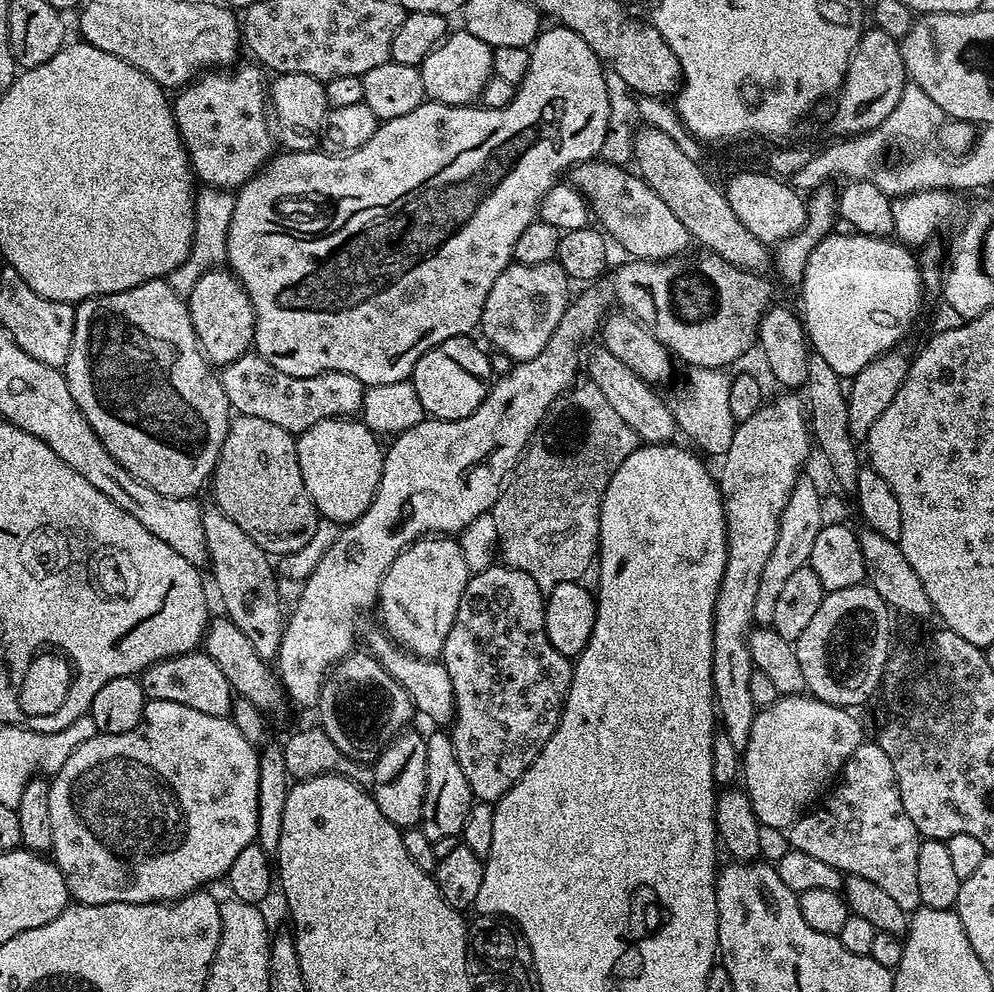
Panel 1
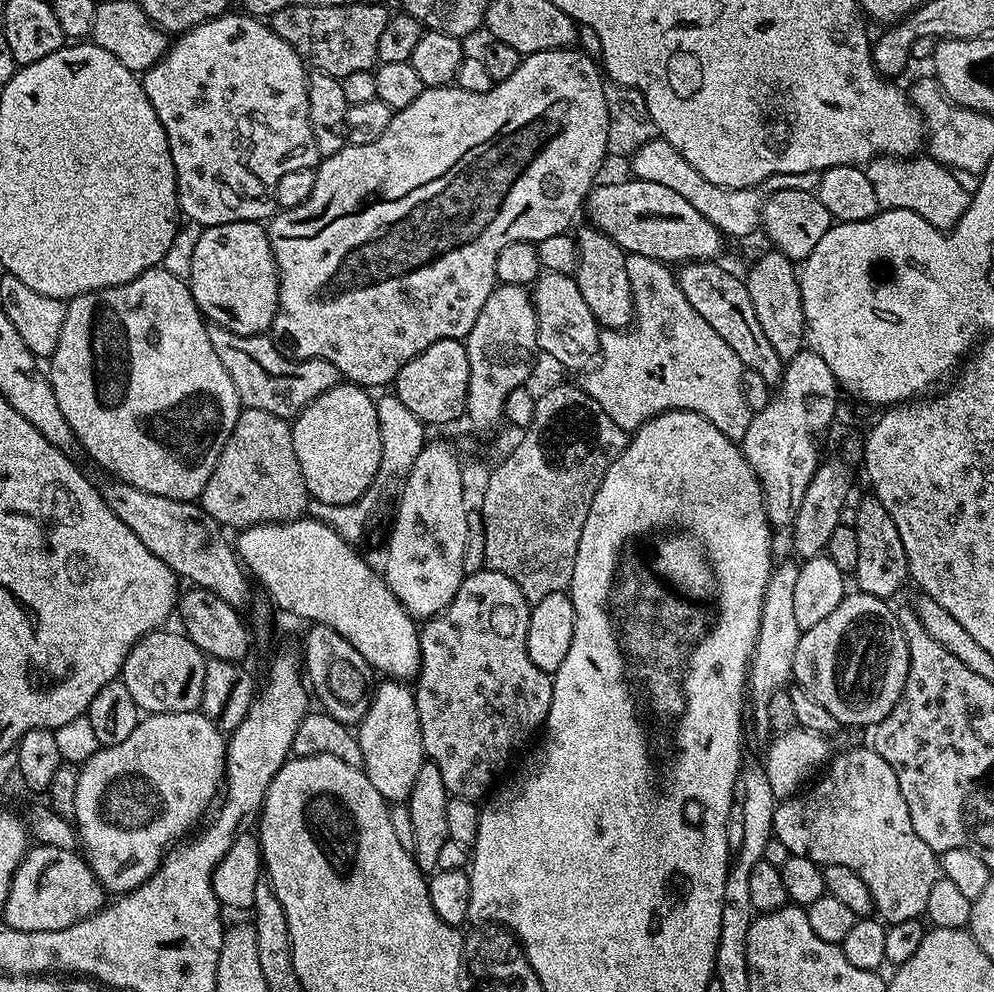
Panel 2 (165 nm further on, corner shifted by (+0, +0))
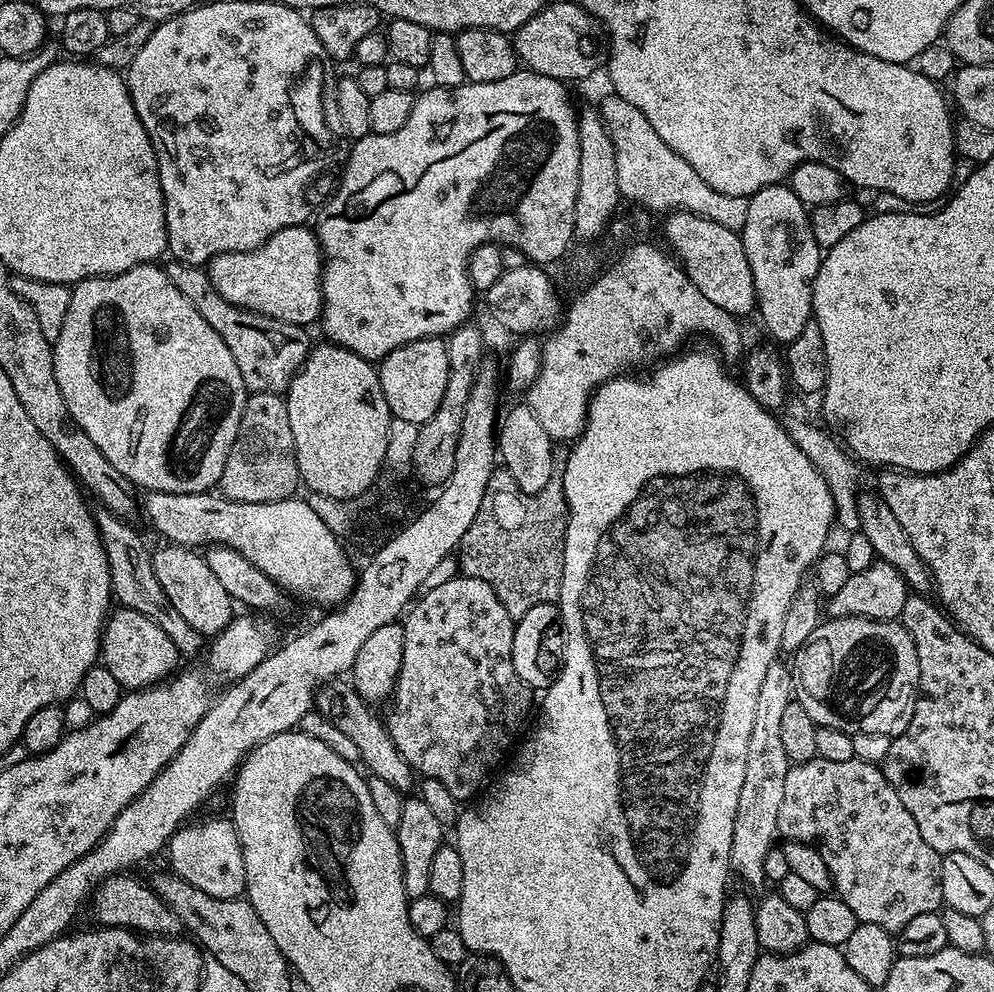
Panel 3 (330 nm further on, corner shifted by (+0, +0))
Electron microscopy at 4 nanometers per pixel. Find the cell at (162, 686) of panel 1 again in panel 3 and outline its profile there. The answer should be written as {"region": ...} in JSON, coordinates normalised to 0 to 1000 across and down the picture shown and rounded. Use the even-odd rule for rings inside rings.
{"region":[[[118,612],[105,627],[105,638],[101,641],[100,664],[103,666],[104,673],[111,675],[111,679],[119,683],[122,695],[140,696],[168,686],[178,676],[177,668],[182,668],[183,662],[177,656],[175,647],[171,647],[171,643],[167,643],[167,638],[160,631],[155,631],[155,627],[147,623],[147,619],[139,619],[139,615]]]}

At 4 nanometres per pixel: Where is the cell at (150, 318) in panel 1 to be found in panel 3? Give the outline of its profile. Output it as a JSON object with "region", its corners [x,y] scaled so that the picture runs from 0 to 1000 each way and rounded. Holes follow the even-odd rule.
{"region":[[[156,265],[140,266],[131,272],[121,274],[117,278],[92,278],[82,282],[72,290],[70,309],[66,313],[66,321],[62,325],[62,337],[52,348],[54,361],[54,381],[58,381],[58,393],[62,393],[62,402],[66,404],[66,413],[70,413],[70,421],[76,428],[107,458],[115,471],[125,479],[138,493],[149,496],[174,496],[175,498],[191,498],[216,493],[221,486],[221,479],[227,470],[227,462],[235,450],[235,442],[239,438],[239,429],[243,425],[243,413],[251,401],[249,390],[243,385],[243,377],[239,377],[239,365],[235,365],[235,357],[227,353],[227,345],[219,341],[219,337],[205,324],[203,317],[191,308],[191,304],[171,284],[168,273]]]}

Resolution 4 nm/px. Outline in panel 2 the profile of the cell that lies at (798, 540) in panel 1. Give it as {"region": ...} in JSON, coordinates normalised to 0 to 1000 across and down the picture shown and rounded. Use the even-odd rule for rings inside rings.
{"region":[[[800,564],[790,569],[782,568],[777,575],[777,582],[767,603],[767,623],[763,631],[761,652],[757,654],[757,664],[753,671],[752,701],[755,703],[755,718],[761,729],[761,738],[772,743],[775,735],[771,724],[771,708],[780,698],[786,697],[797,685],[799,655],[803,655],[806,633],[799,623],[799,590],[803,588],[805,569]]]}

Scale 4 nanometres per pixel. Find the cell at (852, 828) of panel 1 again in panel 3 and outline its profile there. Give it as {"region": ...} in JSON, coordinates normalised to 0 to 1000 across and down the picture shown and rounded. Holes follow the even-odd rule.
{"region":[[[862,764],[855,768],[831,768],[827,765],[796,771],[791,780],[791,792],[787,799],[787,814],[783,816],[782,840],[790,848],[817,851],[827,861],[827,869],[837,882],[837,894],[855,917],[859,917],[862,928],[875,933],[887,933],[887,938],[903,941],[911,929],[924,921],[946,919],[950,911],[947,860],[941,859],[928,845],[924,829],[907,813],[907,804],[889,783],[888,773]]]}

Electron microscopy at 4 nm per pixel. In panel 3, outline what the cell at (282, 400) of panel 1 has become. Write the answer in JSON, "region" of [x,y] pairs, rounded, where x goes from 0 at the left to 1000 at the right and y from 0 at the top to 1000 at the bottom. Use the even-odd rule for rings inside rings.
{"region":[[[170,261],[167,273],[171,284],[181,293],[203,317],[203,321],[227,345],[227,353],[235,357],[235,365],[239,365],[239,377],[243,377],[243,385],[251,396],[281,395],[289,396],[292,385],[298,380],[298,374],[306,368],[306,363],[314,354],[315,344],[310,344],[309,330],[292,325],[277,323],[271,319],[261,319],[246,310],[235,308],[215,292],[208,273],[199,266],[185,266],[182,262]]]}

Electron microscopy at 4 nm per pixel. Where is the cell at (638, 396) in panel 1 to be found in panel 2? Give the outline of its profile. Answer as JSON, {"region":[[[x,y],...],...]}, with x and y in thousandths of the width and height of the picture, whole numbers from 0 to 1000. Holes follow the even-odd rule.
{"region":[[[556,274],[544,275],[535,288],[535,299],[542,327],[540,350],[571,373],[588,375],[595,372],[603,362],[605,334],[594,316],[594,308],[590,307],[586,294],[581,292],[578,279]]]}

